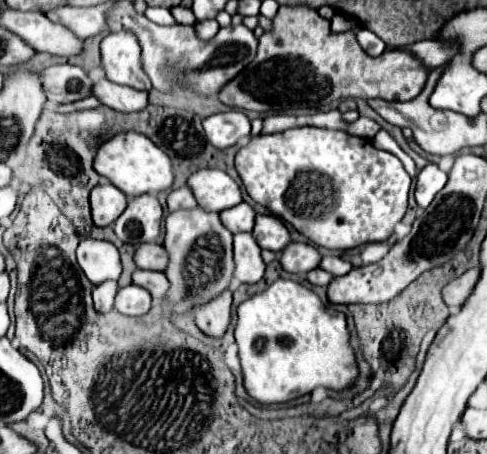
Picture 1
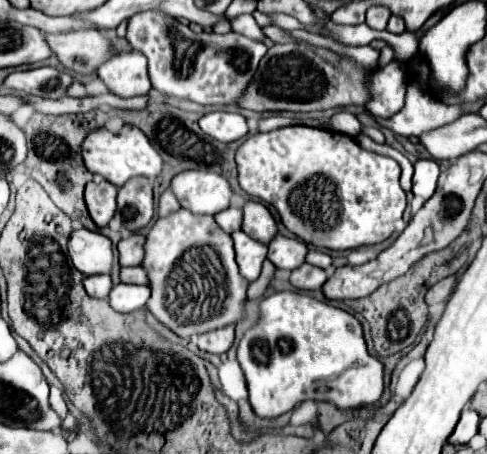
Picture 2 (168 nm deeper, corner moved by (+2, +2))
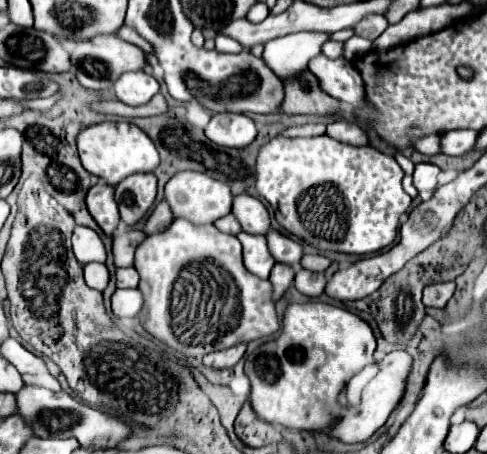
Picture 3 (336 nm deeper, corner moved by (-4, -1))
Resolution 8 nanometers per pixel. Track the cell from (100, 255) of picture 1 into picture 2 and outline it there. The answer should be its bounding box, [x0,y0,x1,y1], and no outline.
[68,229,114,277]

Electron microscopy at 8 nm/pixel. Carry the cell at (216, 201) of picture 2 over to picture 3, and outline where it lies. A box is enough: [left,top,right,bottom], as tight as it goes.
[164,172,232,224]

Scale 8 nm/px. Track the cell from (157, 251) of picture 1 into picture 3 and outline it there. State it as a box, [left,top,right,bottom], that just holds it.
[112,230,146,268]

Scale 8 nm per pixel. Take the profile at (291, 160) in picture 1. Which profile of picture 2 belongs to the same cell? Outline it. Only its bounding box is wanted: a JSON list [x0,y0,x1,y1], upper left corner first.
[236,125,406,251]

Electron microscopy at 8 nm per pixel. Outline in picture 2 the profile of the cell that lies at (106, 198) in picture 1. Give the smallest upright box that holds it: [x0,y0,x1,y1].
[84,181,118,227]

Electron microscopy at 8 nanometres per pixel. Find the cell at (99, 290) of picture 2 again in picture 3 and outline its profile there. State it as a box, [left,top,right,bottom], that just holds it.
[84,262,108,292]

